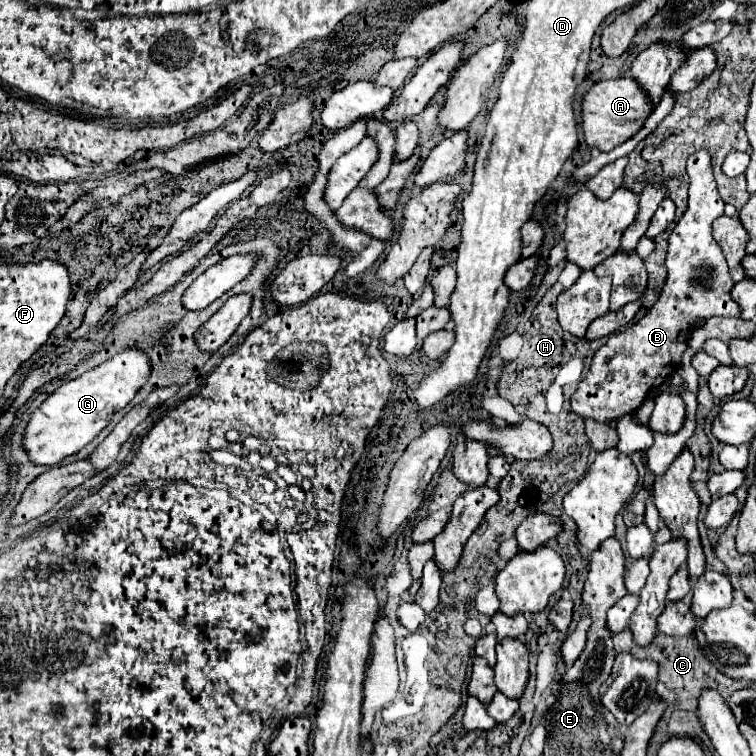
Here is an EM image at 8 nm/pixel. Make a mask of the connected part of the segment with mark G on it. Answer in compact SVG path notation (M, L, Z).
M125 349L123 353L117 353L113 359L105 361L103 365L99 365L95 369L89 369L81 377L77 377L77 379L67 381L65 385L61 385L57 391L53 391L31 413L31 419L29 419L27 427L25 427L25 433L23 433L21 443L23 443L25 453L29 455L29 461L33 465L49 465L49 467L53 467L63 457L69 457L69 455L77 453L79 449L83 449L89 441L93 441L101 433L101 429L107 427L107 423L113 417L113 413L119 411L119 409L123 409L135 397L135 393L145 383L145 377L149 377L149 357L145 357L145 353L141 353L141 351Z

